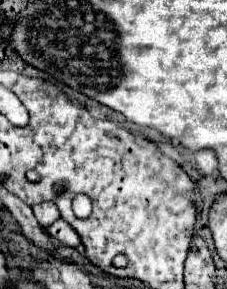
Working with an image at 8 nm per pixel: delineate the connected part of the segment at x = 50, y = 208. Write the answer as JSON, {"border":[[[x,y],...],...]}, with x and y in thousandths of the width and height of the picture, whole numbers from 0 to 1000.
{"border":[[[225,696],[154,709],[141,716],[141,727],[185,789],[225,779],[238,765],[264,754],[256,720]]]}

